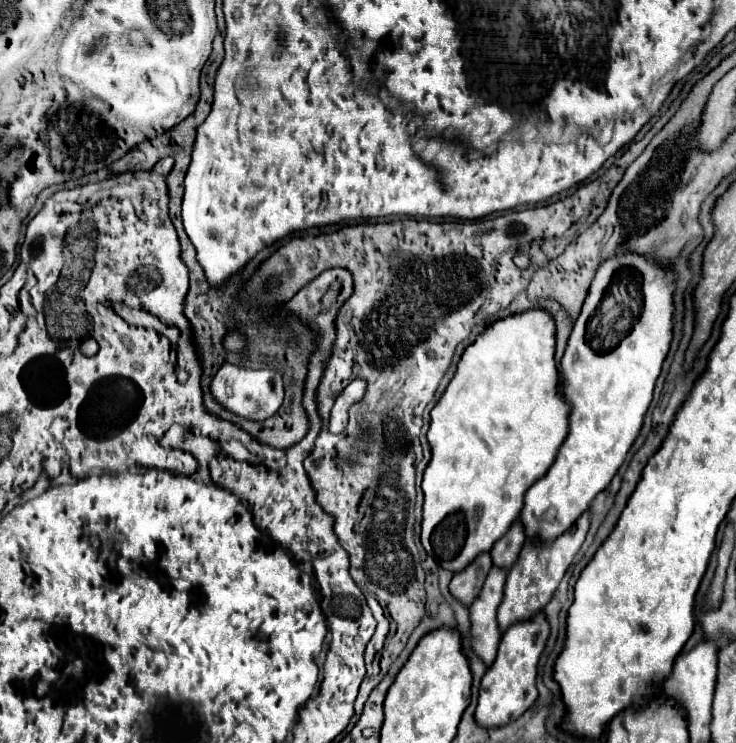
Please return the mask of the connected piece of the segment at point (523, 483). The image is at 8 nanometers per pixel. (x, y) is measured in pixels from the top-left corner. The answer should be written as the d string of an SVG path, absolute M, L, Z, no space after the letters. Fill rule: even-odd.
M532 309L532 311L512 315L512 317L506 317L506 319L492 323L464 351L454 379L450 381L448 389L444 391L444 395L440 397L440 401L436 403L436 407L430 413L432 421L430 421L430 429L428 429L428 441L430 441L430 449L432 449L432 459L430 459L430 463L424 471L424 511L422 511L420 541L422 541L422 547L426 549L426 553L446 571L458 573L460 569L466 569L480 553L488 553L492 549L494 541L498 541L512 527L512 521L518 519L520 509L524 505L524 493L554 463L554 457L556 457L562 441L566 439L570 405L566 403L566 399L558 391L558 371L556 371L556 363L554 363L554 343L556 343L554 341L554 321L546 311L540 311L540 309Z

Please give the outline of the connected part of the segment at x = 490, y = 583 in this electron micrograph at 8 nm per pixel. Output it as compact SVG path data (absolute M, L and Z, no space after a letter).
M492 567L480 595L470 605L470 633L472 633L472 649L484 661L486 667L492 665L496 657L496 649L500 643L500 631L496 623L496 609L502 601L502 589L506 581L506 571Z

